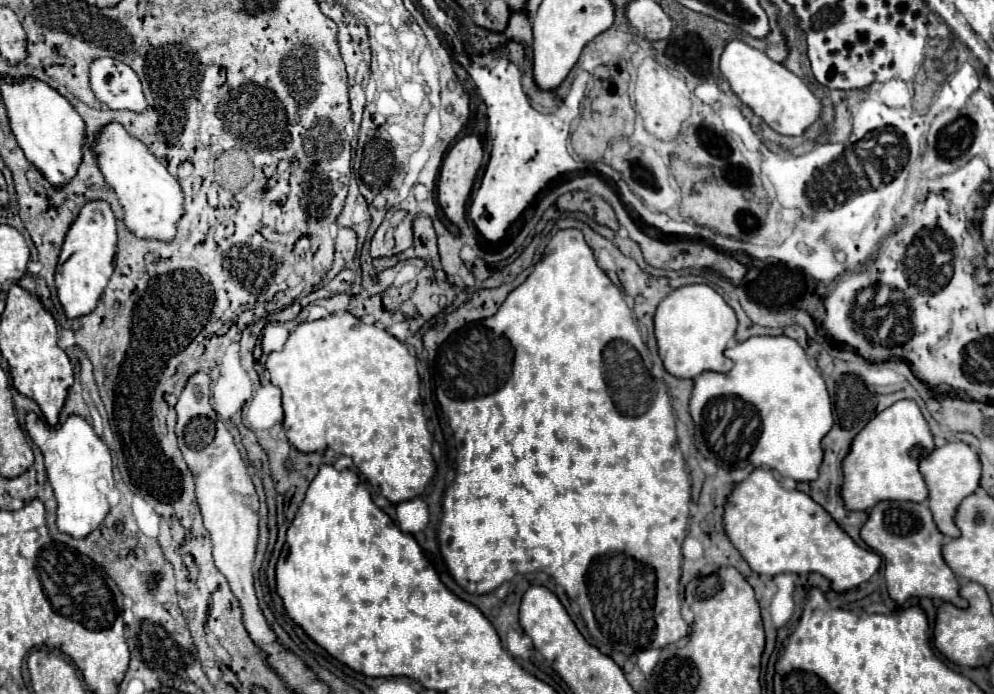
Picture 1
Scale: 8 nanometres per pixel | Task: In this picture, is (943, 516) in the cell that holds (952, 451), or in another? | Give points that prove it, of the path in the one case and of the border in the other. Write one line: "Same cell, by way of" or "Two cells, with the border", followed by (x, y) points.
Same cell, by way of (952, 484)

